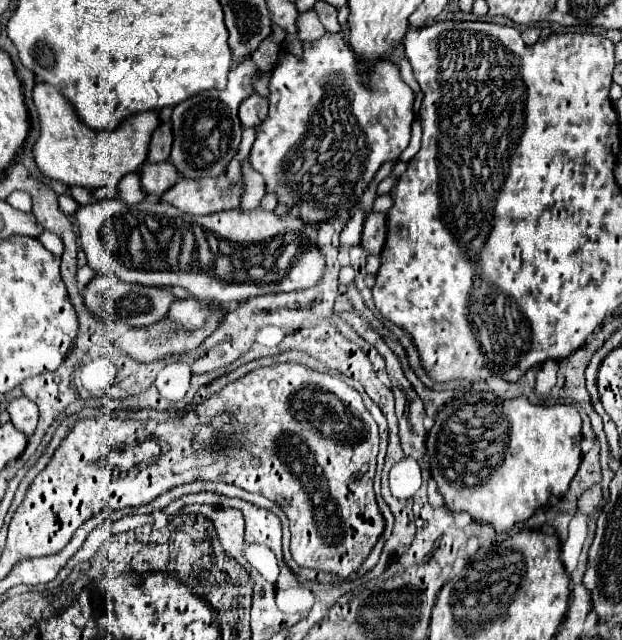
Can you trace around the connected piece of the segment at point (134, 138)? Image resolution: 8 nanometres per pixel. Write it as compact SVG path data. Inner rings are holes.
M45 83L35 85L35 89L33 89L33 103L37 107L39 125L41 125L39 139L37 139L37 143L33 147L33 159L35 159L37 167L43 171L45 177L49 177L53 181L61 181L67 187L73 187L73 185L79 185L79 187L85 187L85 189L117 187L117 183L125 175L135 173L145 163L151 135L153 135L155 127L159 125L157 113L135 113L133 117L127 117L117 129L111 129L111 131L95 131L95 129L89 129L89 127L85 127L77 119L73 107L65 101L65 97L57 89L53 89L51 85L45 85Z

